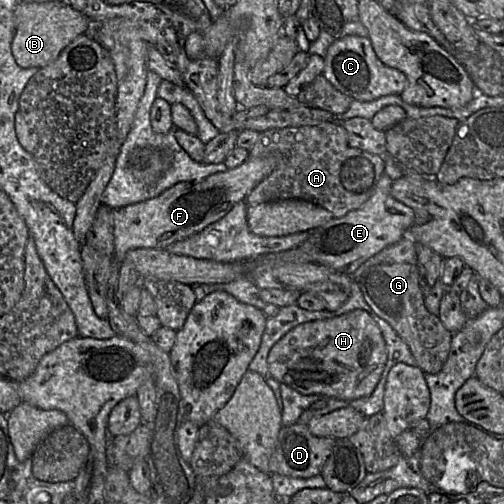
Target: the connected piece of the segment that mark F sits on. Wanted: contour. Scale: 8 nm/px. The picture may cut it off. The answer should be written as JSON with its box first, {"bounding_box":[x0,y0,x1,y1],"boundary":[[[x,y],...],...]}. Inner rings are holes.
{"bounding_box":[114,155,284,272],"boundary":[[[281,155],[249,158],[238,167],[213,174],[201,181],[178,182],[156,197],[114,209],[114,247],[115,258],[119,262],[119,272],[125,255],[129,250],[138,248],[166,249],[172,243],[197,234],[210,224],[223,218],[236,203],[246,201],[246,197],[250,192],[283,162],[284,157]]]}

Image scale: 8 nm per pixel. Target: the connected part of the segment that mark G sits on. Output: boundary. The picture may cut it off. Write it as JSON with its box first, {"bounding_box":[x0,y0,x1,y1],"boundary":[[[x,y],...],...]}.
{"bounding_box":[354,263,455,374],"boundary":[[[411,263],[379,264],[354,282],[360,286],[373,313],[388,322],[409,346],[416,366],[426,374],[440,371],[448,358],[455,333],[426,308],[418,266]]]}

